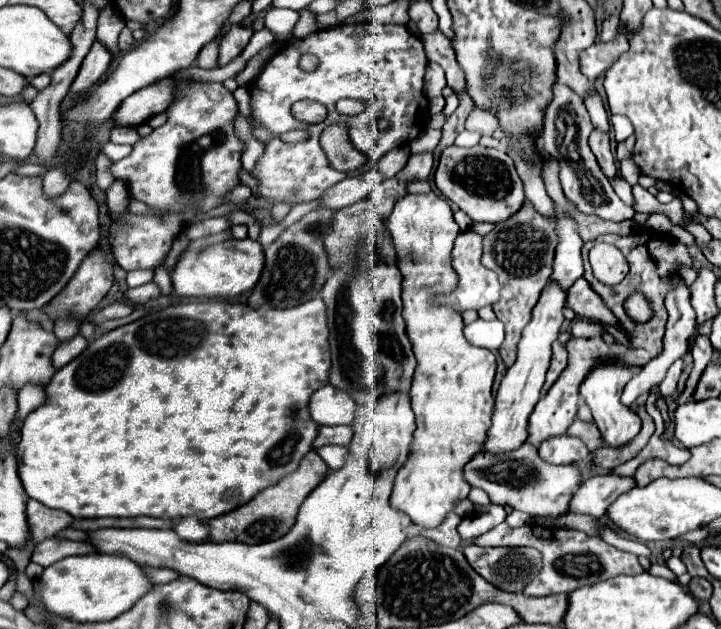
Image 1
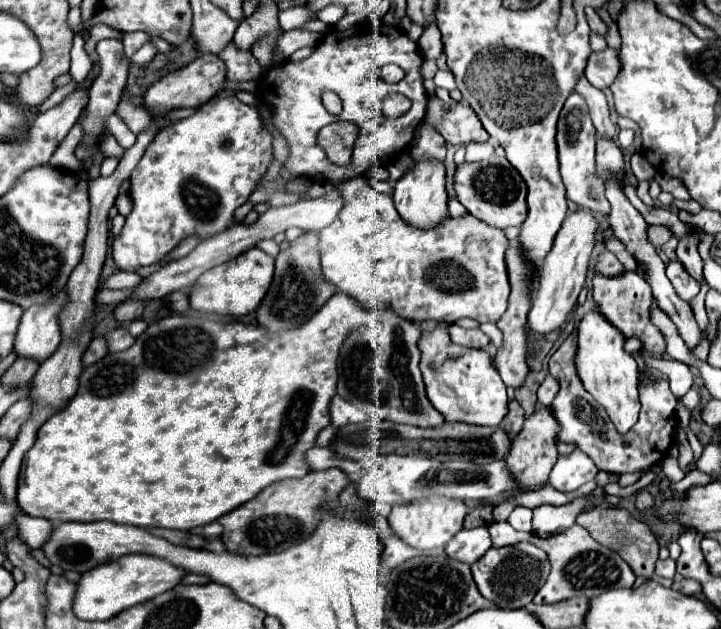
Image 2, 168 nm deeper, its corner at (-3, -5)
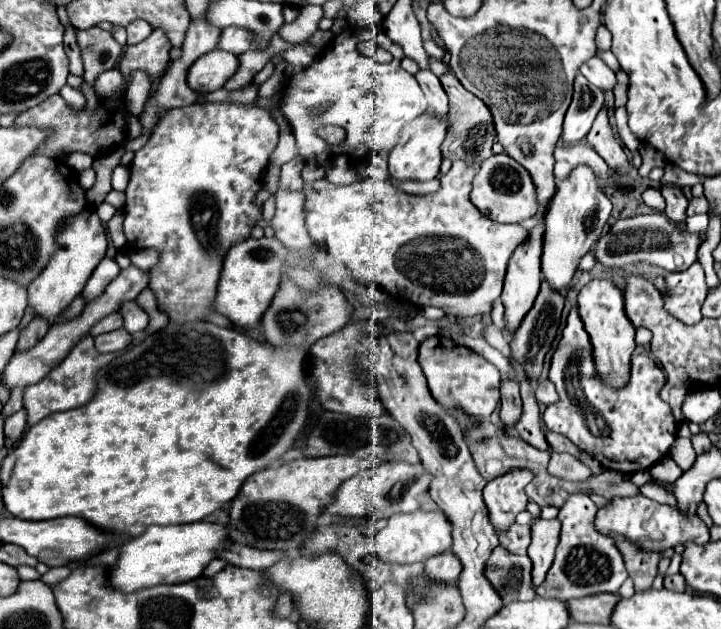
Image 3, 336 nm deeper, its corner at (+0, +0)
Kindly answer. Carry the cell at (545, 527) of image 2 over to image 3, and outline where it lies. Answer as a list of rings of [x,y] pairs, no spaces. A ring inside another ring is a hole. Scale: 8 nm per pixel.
[[[537,518],[531,524],[531,546],[527,550],[531,562],[533,562],[533,588],[537,588],[543,580],[547,570],[551,568],[553,556],[555,556],[555,546],[559,542],[559,520],[543,520]]]

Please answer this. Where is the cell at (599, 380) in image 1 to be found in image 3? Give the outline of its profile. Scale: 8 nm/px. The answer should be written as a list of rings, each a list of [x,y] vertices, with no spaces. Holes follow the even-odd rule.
[[[591,280],[581,288],[577,302],[579,302],[579,316],[591,338],[597,376],[611,388],[627,386],[627,380],[631,376],[631,354],[635,350],[635,340],[633,340],[635,328],[623,312],[621,288],[617,288],[613,282],[607,280]]]

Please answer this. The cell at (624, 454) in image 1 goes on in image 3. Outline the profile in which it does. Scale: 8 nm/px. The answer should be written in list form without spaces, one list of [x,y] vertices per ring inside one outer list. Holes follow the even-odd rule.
[[[577,308],[569,312],[561,342],[551,358],[549,378],[557,386],[559,400],[543,412],[549,432],[567,436],[577,448],[601,462],[605,470],[623,474],[641,472],[661,460],[677,438],[677,420],[659,392],[665,386],[665,374],[649,356],[633,356],[631,382],[623,390],[611,390],[601,384],[593,368],[591,342],[583,330]]]

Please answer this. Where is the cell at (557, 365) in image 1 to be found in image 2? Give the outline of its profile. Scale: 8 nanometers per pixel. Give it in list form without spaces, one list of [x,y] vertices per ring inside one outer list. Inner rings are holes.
[[[546,377],[538,387],[538,401],[548,407],[550,401],[554,401],[556,393],[558,393],[558,381],[554,377]]]

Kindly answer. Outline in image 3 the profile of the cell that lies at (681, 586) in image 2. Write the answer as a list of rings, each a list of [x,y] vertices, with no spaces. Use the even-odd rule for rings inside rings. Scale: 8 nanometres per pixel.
[[[675,574],[675,576],[665,578],[665,588],[673,590],[673,592],[685,592],[687,584],[685,584],[685,578],[681,574]]]

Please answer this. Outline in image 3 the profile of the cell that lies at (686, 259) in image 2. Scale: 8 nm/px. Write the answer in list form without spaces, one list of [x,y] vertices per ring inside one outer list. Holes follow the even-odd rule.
[[[661,186],[661,194],[667,202],[667,208],[665,208],[665,214],[669,220],[677,222],[677,224],[685,224],[687,220],[687,198],[683,196],[681,188],[677,186]]]

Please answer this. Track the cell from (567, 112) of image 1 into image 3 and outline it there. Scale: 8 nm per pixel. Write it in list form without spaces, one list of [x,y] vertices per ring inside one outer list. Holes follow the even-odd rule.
[[[585,76],[575,78],[575,92],[573,102],[565,114],[563,122],[563,134],[561,140],[565,144],[575,144],[587,136],[591,130],[591,124],[597,116],[597,112],[603,106],[603,94],[599,88],[595,88]]]

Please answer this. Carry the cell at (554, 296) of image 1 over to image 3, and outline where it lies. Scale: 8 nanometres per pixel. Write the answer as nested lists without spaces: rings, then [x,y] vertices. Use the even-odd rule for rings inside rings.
[[[577,166],[571,176],[557,184],[557,194],[553,196],[545,212],[545,236],[543,236],[543,256],[541,272],[551,290],[565,292],[579,268],[579,260],[595,244],[607,218],[611,214],[611,200],[601,192],[601,186],[587,166]]]

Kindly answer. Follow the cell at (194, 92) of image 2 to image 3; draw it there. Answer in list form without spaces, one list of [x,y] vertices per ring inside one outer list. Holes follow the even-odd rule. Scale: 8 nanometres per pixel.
[[[213,50],[213,52],[205,54],[203,58],[195,60],[195,64],[191,66],[191,70],[187,74],[187,84],[197,94],[213,92],[213,90],[221,88],[231,78],[231,74],[235,74],[237,64],[239,62],[237,62],[235,54],[223,52],[223,50]]]

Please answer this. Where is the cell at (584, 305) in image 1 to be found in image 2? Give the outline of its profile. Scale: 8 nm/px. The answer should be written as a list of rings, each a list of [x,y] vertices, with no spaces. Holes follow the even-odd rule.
[[[624,271],[618,277],[604,277],[596,275],[592,279],[592,291],[596,307],[600,307],[606,313],[606,319],[622,329],[626,337],[638,337],[644,343],[644,351],[652,355],[666,355],[666,339],[662,331],[650,321],[650,307],[652,307],[652,293],[650,285],[636,273],[636,271]]]

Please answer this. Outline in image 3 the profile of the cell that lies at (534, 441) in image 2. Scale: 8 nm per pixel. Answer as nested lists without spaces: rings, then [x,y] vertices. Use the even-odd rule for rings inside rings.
[[[515,468],[509,474],[497,476],[485,486],[483,498],[495,528],[511,526],[515,522],[515,516],[525,510],[529,500],[525,486],[533,480],[533,476],[535,474],[527,472],[525,468]]]

